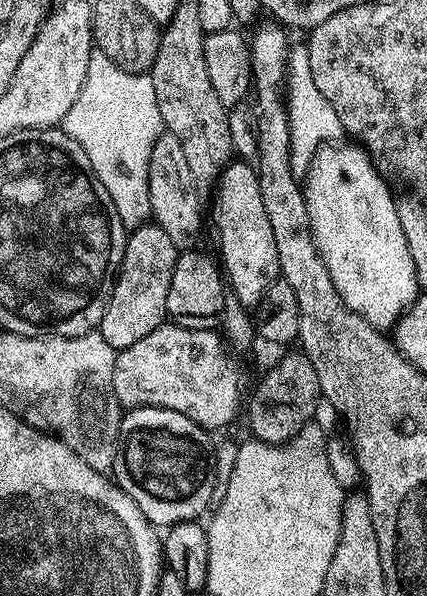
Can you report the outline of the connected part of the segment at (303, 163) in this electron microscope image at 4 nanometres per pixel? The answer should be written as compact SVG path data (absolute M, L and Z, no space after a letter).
M294 46L290 49L290 56L286 59L286 78L284 81L284 99L286 113L290 123L290 161L292 174L305 177L314 160L318 149L343 139L344 133L340 126L340 118L336 118L336 110L332 110L328 98L320 94L316 81L312 78L312 66L308 62L308 50L304 46Z

